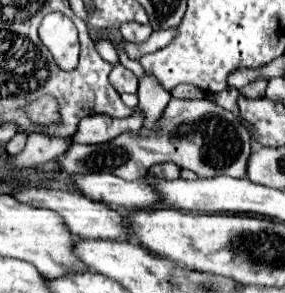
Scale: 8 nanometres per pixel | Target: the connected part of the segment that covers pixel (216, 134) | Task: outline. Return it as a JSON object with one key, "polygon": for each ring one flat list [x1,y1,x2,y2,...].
{"polygon":[[172,98,158,122,158,132,148,132,148,130,126,132,98,146,82,146,74,142,70,144,66,154,58,158,58,168,66,170,70,178,88,172,108,172,124,180,138,180,148,172,150,166,162,162,174,162,178,164,178,168,196,172,198,178,212,178,222,174,232,178,244,178,248,156,250,156,250,134,232,112,220,108,218,104,206,98,204,100]]}

